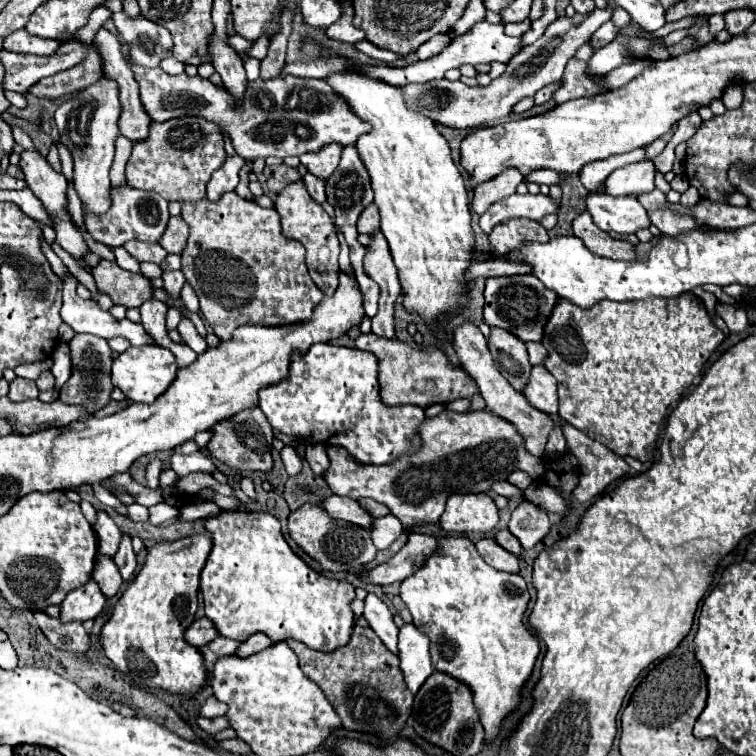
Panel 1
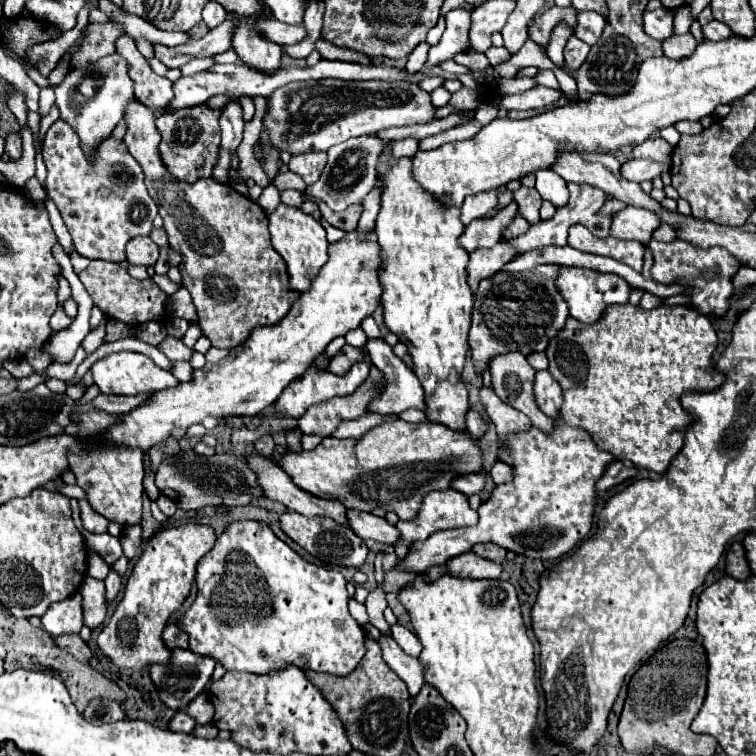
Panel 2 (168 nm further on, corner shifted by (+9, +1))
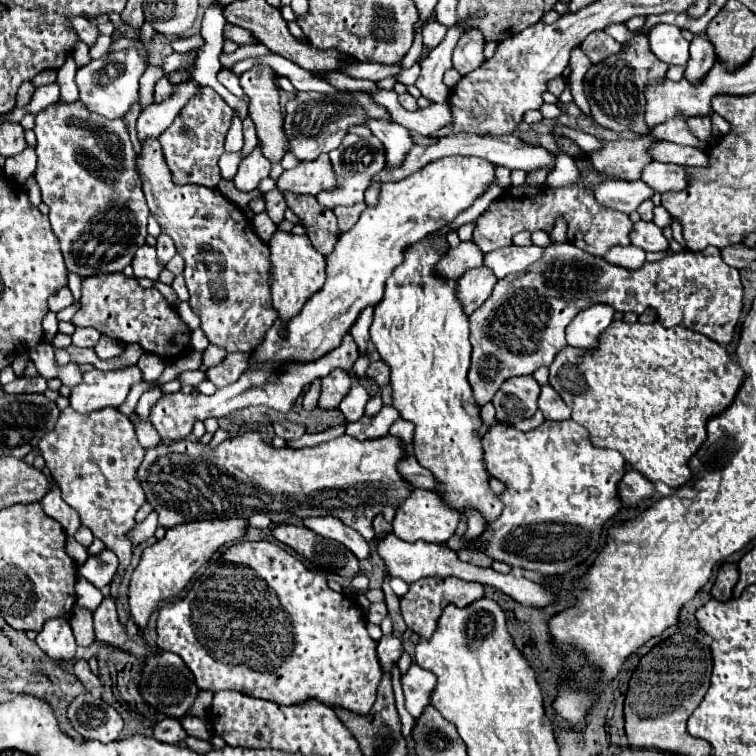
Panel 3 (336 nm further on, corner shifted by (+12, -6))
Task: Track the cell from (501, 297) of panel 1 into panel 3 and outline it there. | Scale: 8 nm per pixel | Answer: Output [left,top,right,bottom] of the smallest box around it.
[468,243,744,405]

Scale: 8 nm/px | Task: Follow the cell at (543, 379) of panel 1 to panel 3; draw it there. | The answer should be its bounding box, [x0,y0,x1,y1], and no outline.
[538,385,570,421]

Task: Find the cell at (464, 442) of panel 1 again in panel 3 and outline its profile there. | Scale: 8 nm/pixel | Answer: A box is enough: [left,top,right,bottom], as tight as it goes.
[136,433,412,541]

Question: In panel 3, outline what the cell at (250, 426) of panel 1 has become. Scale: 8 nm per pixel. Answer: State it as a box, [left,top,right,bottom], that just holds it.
[304,517,370,561]

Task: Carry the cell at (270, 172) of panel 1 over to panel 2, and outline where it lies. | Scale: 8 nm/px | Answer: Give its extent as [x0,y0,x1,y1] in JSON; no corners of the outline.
[273,172,305,192]

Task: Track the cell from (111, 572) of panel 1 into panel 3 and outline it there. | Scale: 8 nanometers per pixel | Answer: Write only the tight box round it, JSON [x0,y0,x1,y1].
[70,607,94,647]

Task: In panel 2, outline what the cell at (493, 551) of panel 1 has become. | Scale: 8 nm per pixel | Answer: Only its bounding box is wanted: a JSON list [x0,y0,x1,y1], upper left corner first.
[425,552,503,580]

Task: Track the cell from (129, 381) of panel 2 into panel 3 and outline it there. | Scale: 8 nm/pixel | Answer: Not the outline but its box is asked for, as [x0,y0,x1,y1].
[70,367,142,413]

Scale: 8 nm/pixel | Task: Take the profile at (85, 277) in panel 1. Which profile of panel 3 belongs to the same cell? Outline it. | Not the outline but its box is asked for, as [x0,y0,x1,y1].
[72,327,100,347]

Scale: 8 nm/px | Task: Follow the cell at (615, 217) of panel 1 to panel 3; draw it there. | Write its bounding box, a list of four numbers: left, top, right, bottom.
[632,221,668,251]

